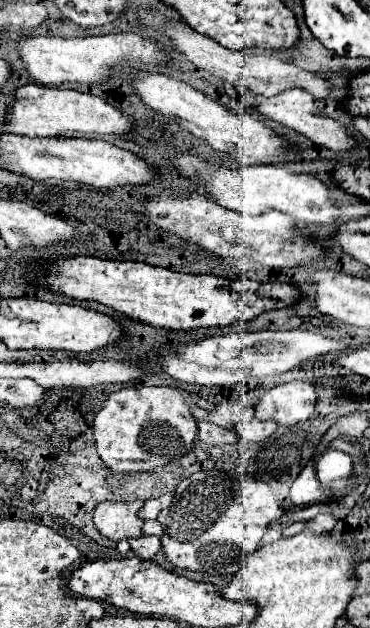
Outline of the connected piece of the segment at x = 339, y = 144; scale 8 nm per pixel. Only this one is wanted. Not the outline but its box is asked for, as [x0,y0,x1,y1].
[255,87,353,151]

